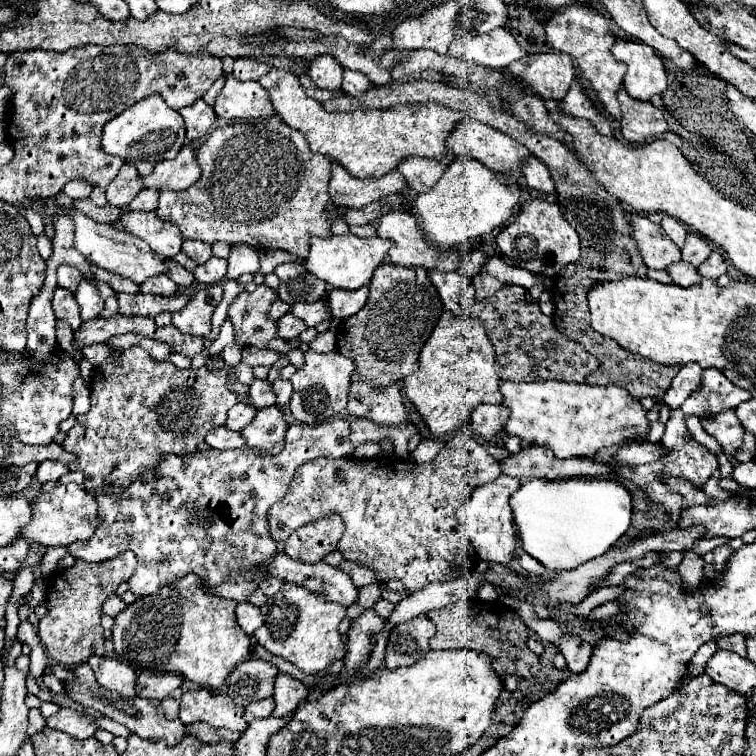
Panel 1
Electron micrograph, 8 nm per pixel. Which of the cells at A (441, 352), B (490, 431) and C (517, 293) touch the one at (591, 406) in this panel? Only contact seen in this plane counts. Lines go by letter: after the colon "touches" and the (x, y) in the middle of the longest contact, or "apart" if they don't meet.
A: touches (502, 392)
B: touches (507, 417)
C: touches (543, 380)

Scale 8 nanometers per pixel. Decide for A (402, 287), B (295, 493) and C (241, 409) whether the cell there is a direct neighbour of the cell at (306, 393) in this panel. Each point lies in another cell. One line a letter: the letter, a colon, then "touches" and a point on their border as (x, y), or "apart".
A: touches (348, 358)
B: apart
C: apart

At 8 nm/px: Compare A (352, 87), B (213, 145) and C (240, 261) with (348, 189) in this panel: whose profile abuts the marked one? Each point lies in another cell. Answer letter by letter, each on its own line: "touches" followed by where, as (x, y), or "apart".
A: apart
B: touches (328, 183)
C: apart

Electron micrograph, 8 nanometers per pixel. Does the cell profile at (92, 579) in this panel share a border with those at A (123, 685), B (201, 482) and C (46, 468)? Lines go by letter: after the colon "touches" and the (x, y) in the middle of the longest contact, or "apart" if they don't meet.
A: touches (95, 654)
B: touches (113, 557)
C: apart

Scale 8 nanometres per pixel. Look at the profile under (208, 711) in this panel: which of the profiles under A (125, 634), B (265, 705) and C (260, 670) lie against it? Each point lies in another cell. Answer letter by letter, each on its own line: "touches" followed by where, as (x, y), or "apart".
A: touches (210, 689)
B: touches (244, 717)
C: touches (233, 702)

